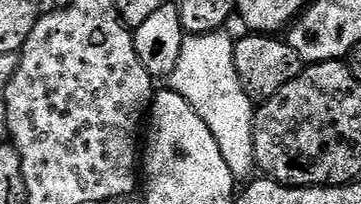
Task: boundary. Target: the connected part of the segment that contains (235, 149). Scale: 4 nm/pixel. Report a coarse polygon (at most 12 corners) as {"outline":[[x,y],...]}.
{"outline":[[188,34],[166,86],[202,116],[238,180],[256,111],[233,35]]}

